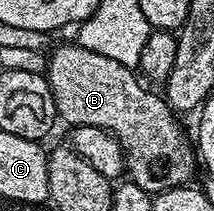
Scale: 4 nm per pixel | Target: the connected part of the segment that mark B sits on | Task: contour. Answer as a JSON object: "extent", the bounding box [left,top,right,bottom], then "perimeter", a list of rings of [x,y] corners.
{"extent":[46,44,198,194],"perimeter":[[[80,44],[60,45],[47,58],[46,76],[48,86],[54,95],[56,115],[68,127],[85,125],[86,127],[102,127],[107,129],[124,149],[124,163],[127,176],[142,191],[158,194],[179,185],[189,184],[198,169],[198,153],[193,142],[184,134],[179,125],[177,114],[169,107],[167,100],[159,92],[151,93],[149,86],[133,70],[118,63],[117,59],[108,59],[96,51],[87,50]]]}

